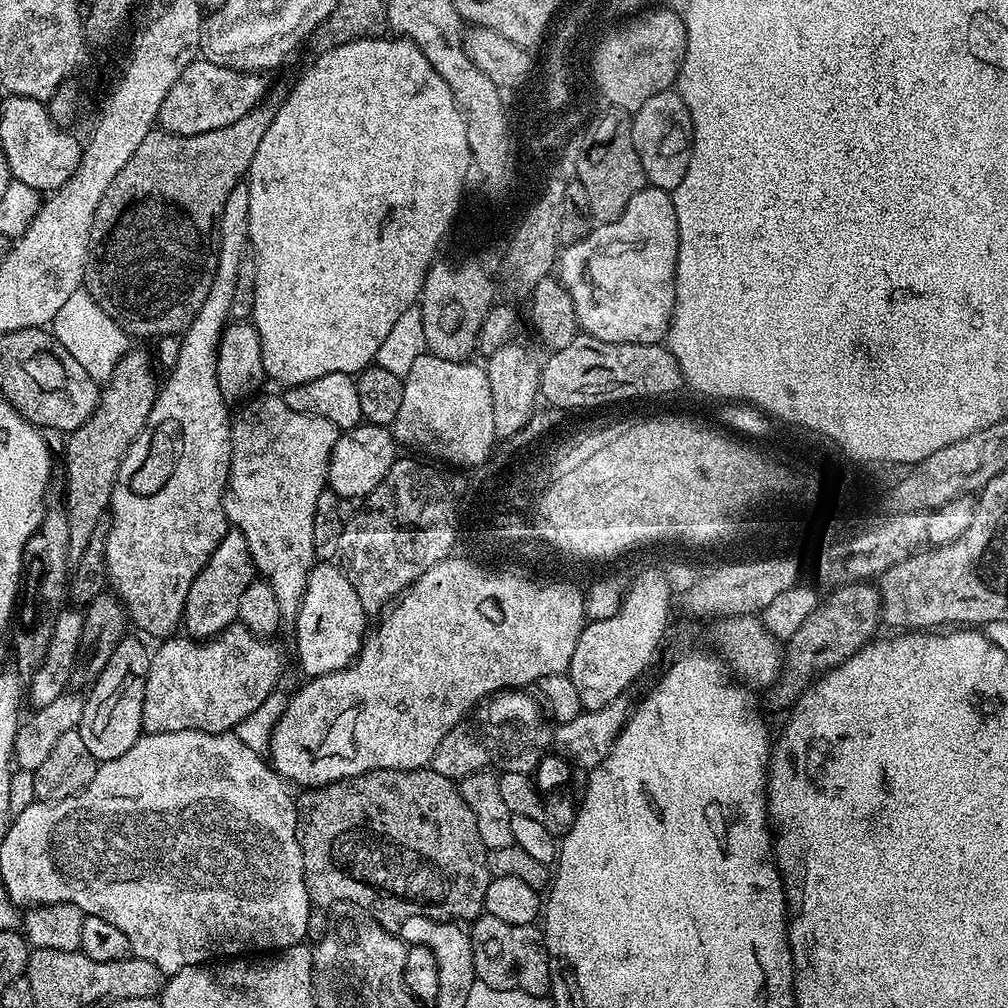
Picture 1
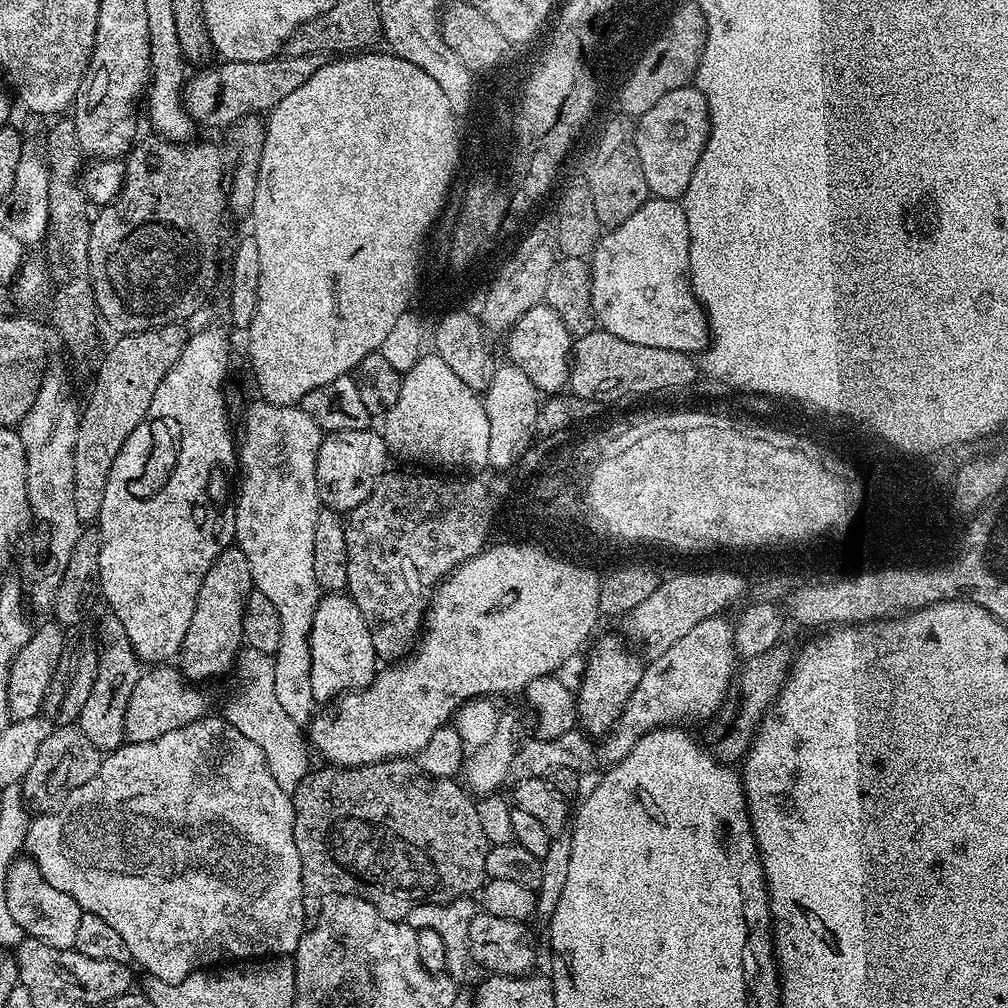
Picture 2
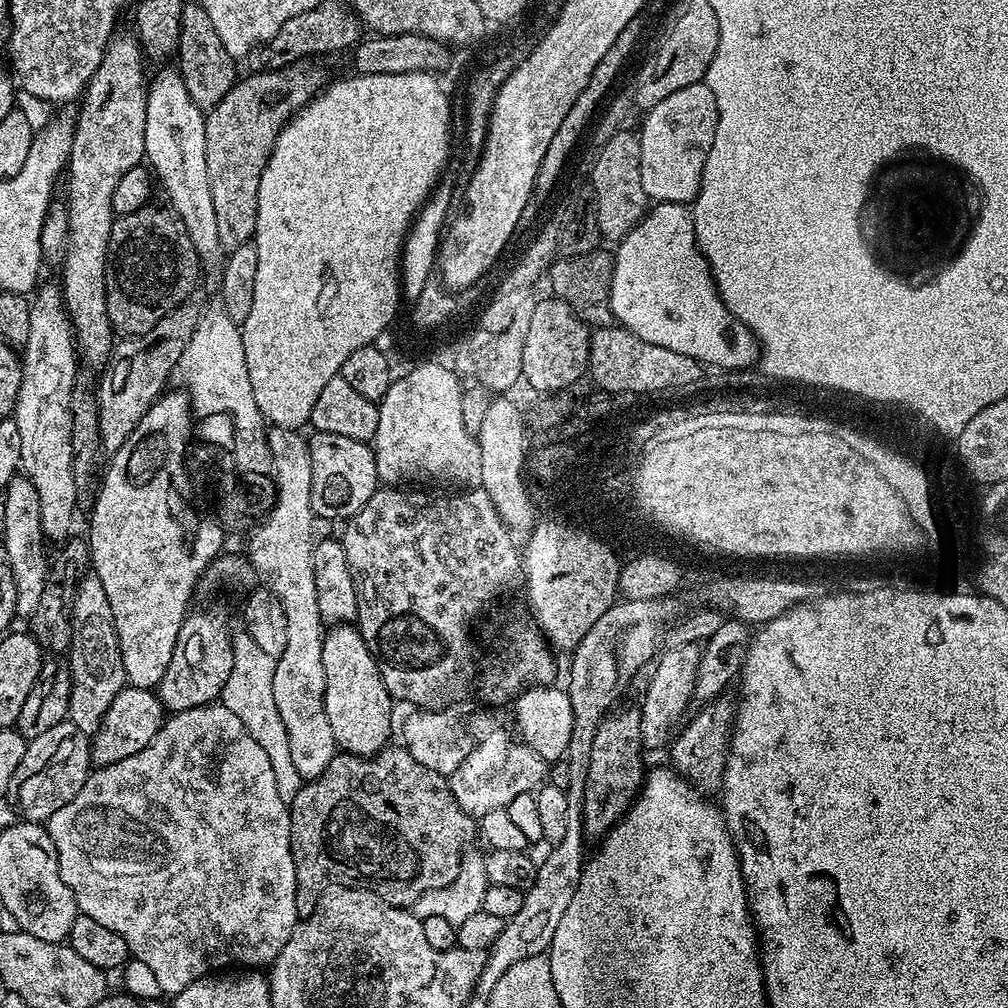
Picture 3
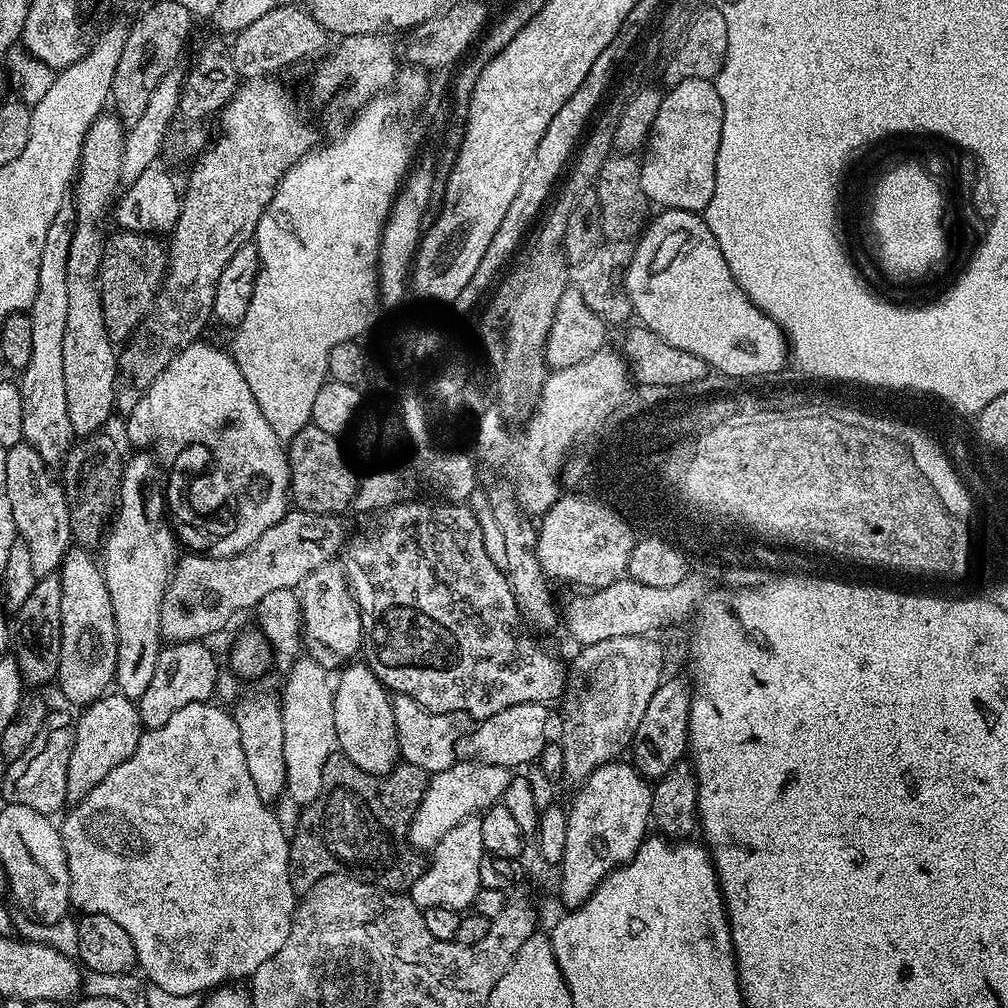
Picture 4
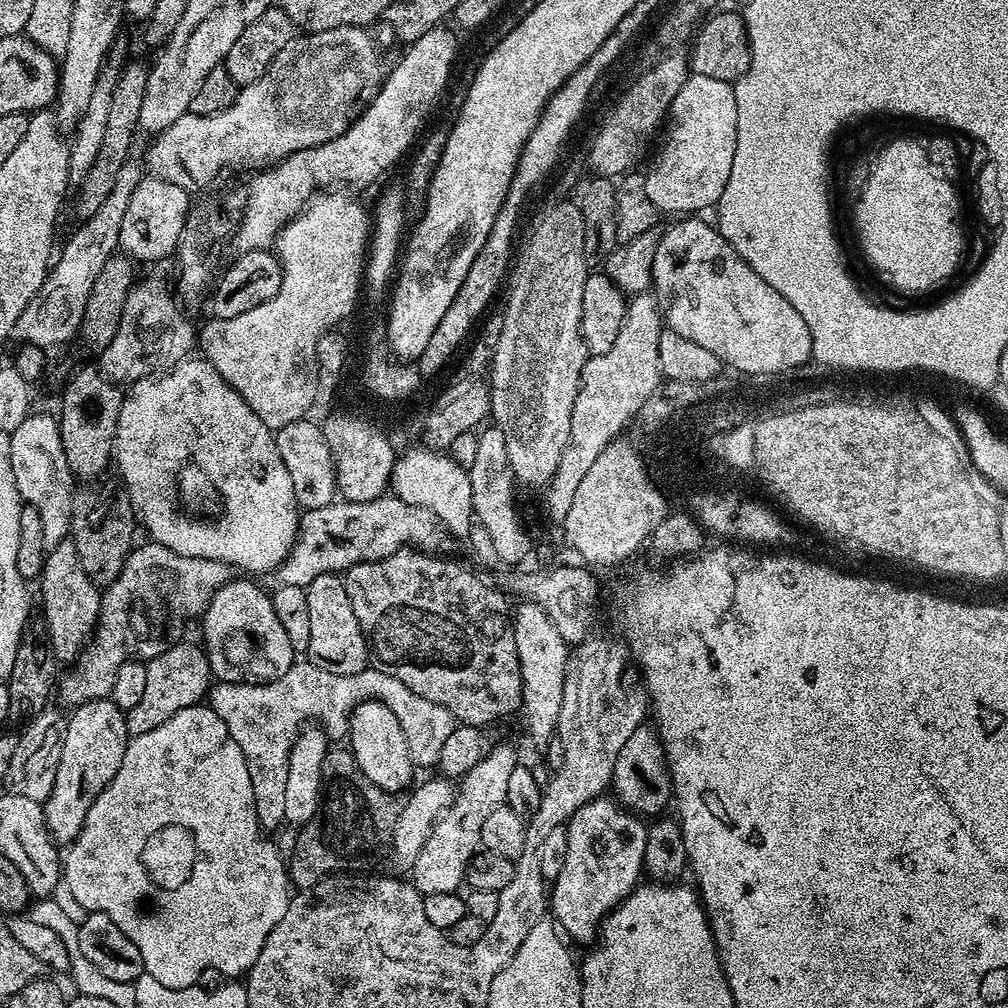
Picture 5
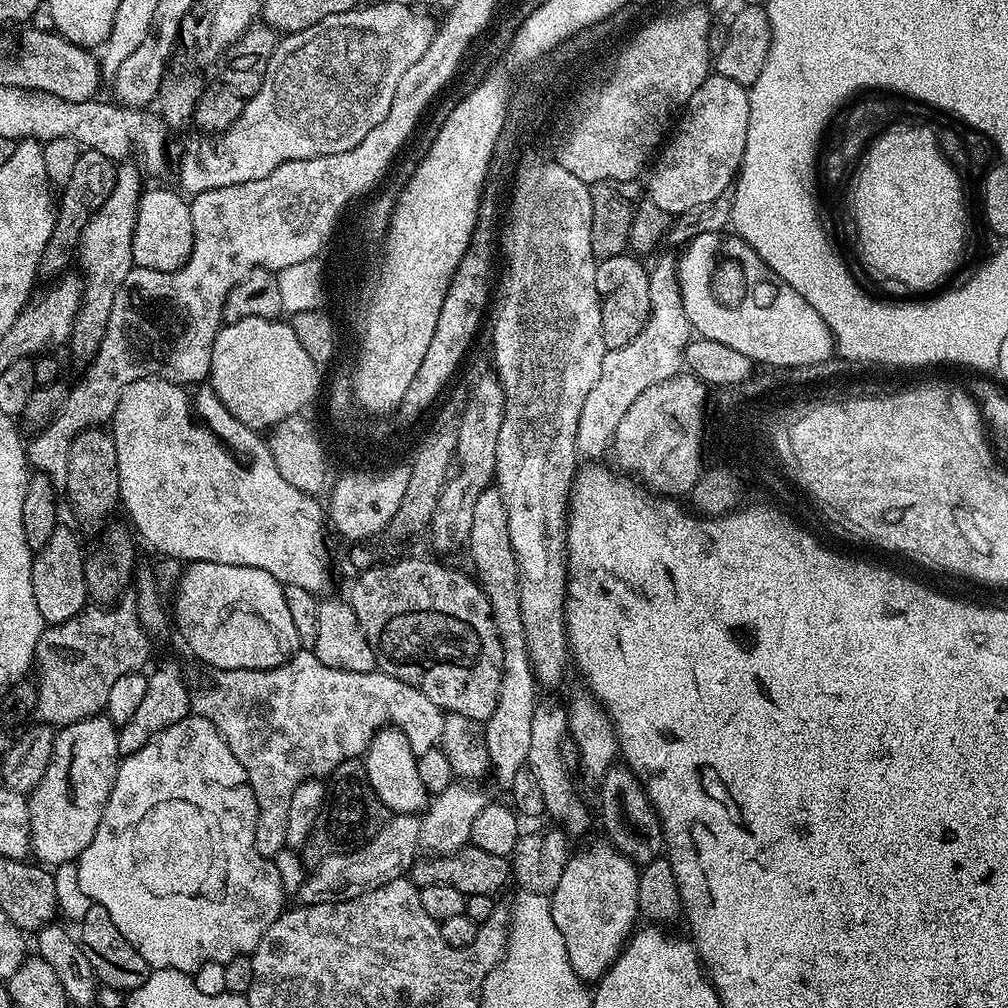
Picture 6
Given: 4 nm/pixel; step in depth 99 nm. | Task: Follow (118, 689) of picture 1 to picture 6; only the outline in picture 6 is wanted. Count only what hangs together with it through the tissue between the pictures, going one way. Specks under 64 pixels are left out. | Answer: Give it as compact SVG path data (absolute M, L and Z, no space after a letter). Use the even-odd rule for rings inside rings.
M57 526L50 534L50 542L42 546L32 557L32 581L34 582L34 602L38 602L38 614L42 614L45 625L62 624L83 612L90 597L84 577L85 549L80 549L80 540L64 526Z

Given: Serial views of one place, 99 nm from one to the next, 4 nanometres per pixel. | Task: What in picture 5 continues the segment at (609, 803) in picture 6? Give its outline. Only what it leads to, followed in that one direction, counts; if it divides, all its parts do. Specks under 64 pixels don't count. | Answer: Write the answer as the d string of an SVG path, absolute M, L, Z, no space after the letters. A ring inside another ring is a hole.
M643 722L623 743L614 761L610 792L622 807L641 818L656 818L673 799L672 777L664 759L664 747L660 745L660 733L651 723Z

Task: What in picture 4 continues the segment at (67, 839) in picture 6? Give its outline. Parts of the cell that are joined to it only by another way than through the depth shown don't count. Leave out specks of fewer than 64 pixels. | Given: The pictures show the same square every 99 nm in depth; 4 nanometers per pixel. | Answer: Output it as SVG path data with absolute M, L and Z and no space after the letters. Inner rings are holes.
M105 694L94 703L87 705L84 712L75 721L75 740L69 758L69 769L66 770L66 796L69 801L75 802L86 798L114 766L126 762L130 754L138 746L142 735L140 723L140 709L137 701L127 700L119 694Z

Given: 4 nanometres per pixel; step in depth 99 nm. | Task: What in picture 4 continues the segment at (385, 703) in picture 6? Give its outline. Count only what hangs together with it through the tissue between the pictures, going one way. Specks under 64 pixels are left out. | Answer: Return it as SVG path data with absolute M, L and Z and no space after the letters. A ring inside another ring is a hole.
M399 694L392 696L392 709L403 763L418 766L429 774L441 772L451 764L457 763L456 747L461 738L472 731L474 727L472 717L465 712L431 712L418 702L414 702L414 698ZM275 695L273 697L248 696L245 700L244 698L245 696L234 708L238 734L242 738L242 754L246 754L246 766L250 770L250 778L254 778L254 787L258 790L258 798L276 802L286 792L284 786L286 782L284 731L282 730L280 701Z

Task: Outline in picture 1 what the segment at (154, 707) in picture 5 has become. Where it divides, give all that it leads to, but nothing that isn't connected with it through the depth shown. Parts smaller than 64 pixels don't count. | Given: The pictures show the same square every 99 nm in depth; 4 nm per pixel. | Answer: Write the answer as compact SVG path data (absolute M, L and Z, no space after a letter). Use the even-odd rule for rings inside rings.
M230 530L224 535L222 542L218 542L206 566L202 566L202 570L194 578L190 594L186 594L183 631L193 638L215 638L227 628L233 627L238 620L238 601L256 575L257 570L252 565L252 555L250 546L246 546L246 538L242 533Z

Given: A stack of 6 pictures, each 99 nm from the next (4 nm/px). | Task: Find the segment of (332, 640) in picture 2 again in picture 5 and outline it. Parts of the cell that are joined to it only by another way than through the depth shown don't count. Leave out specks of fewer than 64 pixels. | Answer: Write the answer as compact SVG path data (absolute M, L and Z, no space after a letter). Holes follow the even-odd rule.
M367 700L359 704L352 711L351 740L351 754L358 762L362 774L366 774L366 778L370 778L374 786L393 794L400 794L404 787L407 789L413 783L414 765L406 742L406 734L402 734L402 726L394 710L390 710L390 706L386 706L380 700Z

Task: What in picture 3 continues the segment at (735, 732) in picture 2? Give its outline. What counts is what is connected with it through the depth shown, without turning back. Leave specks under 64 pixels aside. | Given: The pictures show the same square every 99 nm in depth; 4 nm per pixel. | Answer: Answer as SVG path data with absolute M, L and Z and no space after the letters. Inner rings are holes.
M721 694L714 700L709 700L704 708L676 737L670 740L672 744L672 761L670 767L673 772L687 778L701 793L719 793L720 783L724 781L724 767L728 757L728 742L731 739L732 723L736 720L737 701Z

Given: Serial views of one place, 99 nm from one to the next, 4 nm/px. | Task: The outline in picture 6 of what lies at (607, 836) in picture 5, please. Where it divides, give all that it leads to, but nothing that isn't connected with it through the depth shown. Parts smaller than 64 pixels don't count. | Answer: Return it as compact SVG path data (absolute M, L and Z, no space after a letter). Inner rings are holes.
M601 838L593 844L585 846L581 852L573 851L566 862L566 870L562 870L562 878L558 882L558 886L550 894L552 902L552 917L554 918L554 926L558 926L558 934L562 934L562 938L566 942L566 954L570 958L570 966L574 966L574 974L582 982L595 982L604 976L604 971L620 957L620 949L628 942L628 937L632 935L638 924L640 916L640 907L638 906L638 878L640 877L640 868L630 858L626 858L617 850L607 839Z

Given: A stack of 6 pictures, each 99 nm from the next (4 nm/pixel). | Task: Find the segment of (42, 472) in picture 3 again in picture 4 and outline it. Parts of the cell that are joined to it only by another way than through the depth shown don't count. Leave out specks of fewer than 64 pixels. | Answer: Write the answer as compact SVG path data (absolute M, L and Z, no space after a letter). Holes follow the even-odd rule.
M65 198L42 246L42 262L38 266L38 290L30 309L33 350L29 365L19 373L18 387L22 398L22 430L24 440L49 466L59 465L74 443L70 418L66 414L66 377L62 374L62 334L66 334L66 310L70 294L66 294L66 258L70 258L70 238L76 229L76 206Z

